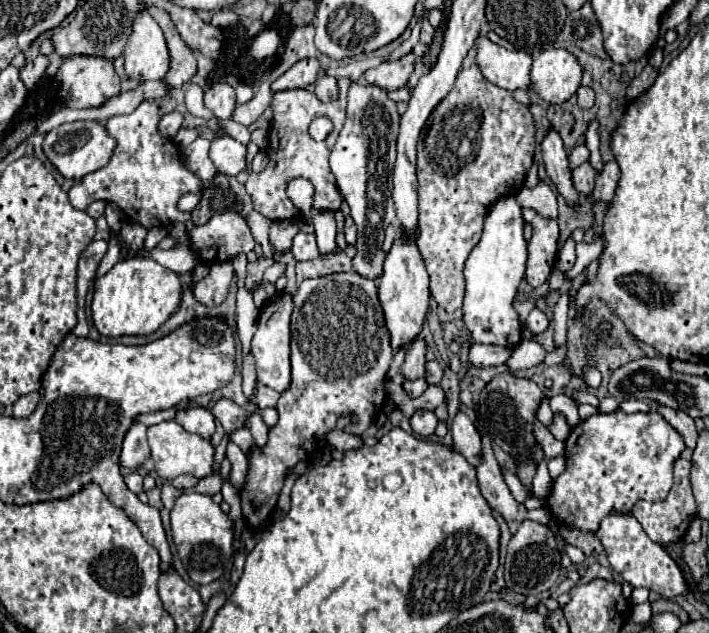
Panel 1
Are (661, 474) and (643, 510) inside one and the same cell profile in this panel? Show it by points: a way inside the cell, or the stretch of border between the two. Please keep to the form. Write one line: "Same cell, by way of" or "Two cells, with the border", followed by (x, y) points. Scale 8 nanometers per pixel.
Two cells, with the border (632, 512), (634, 505), (638, 501), (660, 502), (668, 496), (673, 485), (674, 461), (681, 457)

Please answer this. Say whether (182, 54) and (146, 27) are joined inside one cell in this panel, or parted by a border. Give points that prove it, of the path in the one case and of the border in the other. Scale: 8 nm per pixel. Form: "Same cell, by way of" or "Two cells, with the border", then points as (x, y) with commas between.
Two cells, with the border (147, 11), (164, 32), (169, 49), (170, 70), (164, 77), (164, 80)

